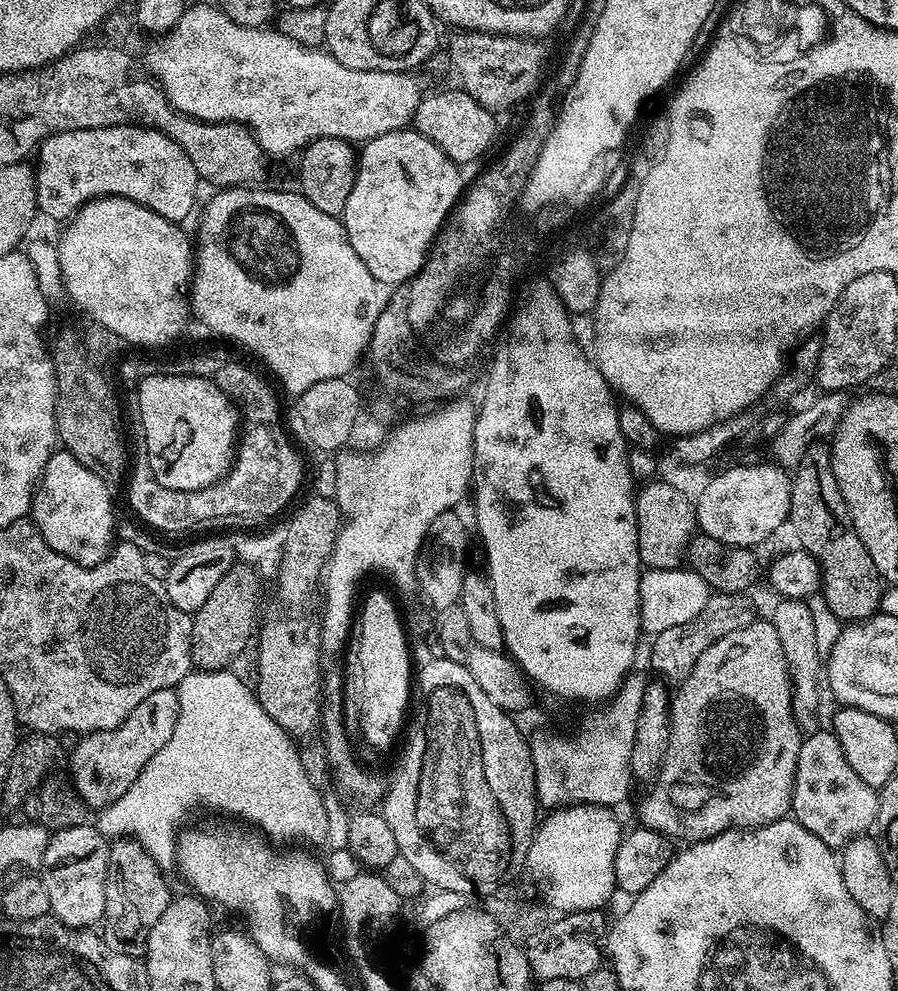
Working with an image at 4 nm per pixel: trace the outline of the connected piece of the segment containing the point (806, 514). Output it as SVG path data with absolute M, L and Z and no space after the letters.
M809 443L808 449L802 454L802 462L795 466L791 477L792 493L787 523L790 528L792 524L792 532L797 540L795 543L819 562L823 580L822 595L837 620L871 620L880 612L882 577L866 546L862 546L862 538L858 538L852 528L850 514L846 510L846 498L842 498L842 490L838 490L838 482L834 482L831 451L820 444L823 443Z

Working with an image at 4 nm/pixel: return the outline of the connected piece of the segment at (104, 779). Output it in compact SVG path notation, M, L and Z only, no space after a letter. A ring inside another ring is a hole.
M176 688L154 690L154 694L138 702L138 706L130 710L130 718L114 730L81 735L68 760L68 772L72 775L70 784L81 803L89 809L99 810L126 794L138 774L142 774L146 762L170 742L170 734L174 734L174 726L178 726L179 709Z

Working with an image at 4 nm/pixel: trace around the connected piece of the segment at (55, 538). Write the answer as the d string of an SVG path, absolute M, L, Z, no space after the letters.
M65 450L53 452L32 494L30 519L45 542L58 554L92 568L103 562L114 547L118 517L112 513L112 496L104 480L82 466Z

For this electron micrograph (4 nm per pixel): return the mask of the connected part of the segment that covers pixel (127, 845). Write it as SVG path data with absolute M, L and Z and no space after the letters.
M130 838L115 841L109 847L109 861L120 872L120 908L122 914L116 928L122 940L132 940L152 928L172 899L163 871L142 847Z

